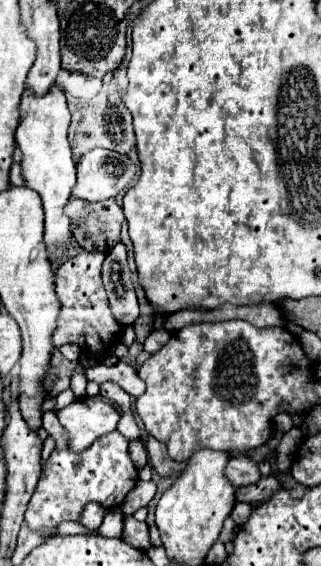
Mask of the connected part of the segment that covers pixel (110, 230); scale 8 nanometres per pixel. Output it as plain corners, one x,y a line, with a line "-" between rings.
70,198
64,212
72,220
74,240
84,250
108,252
116,242
120,242
124,212
114,198
102,202
84,202
80,198

